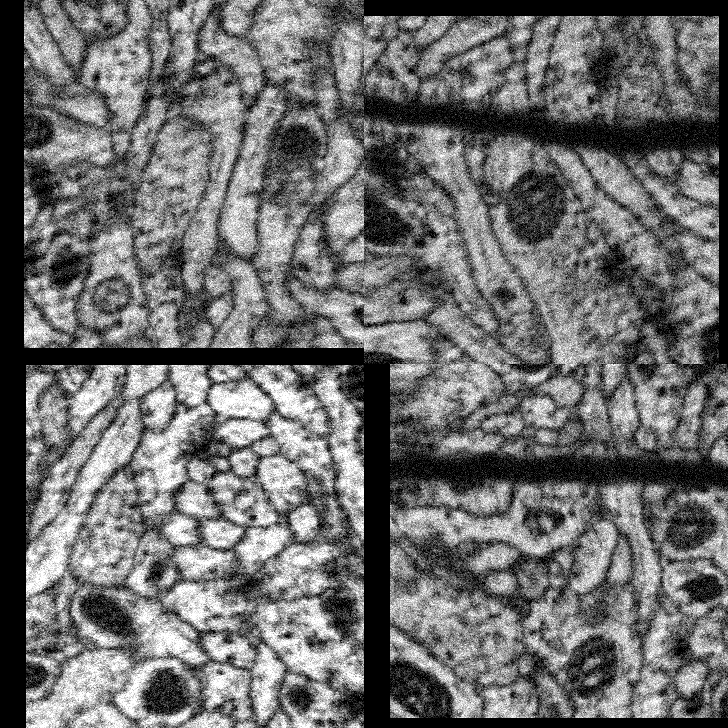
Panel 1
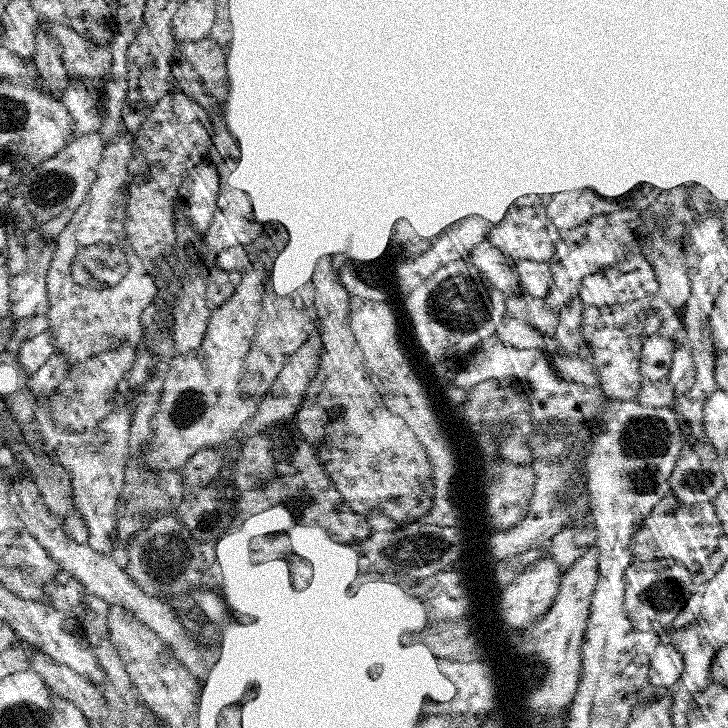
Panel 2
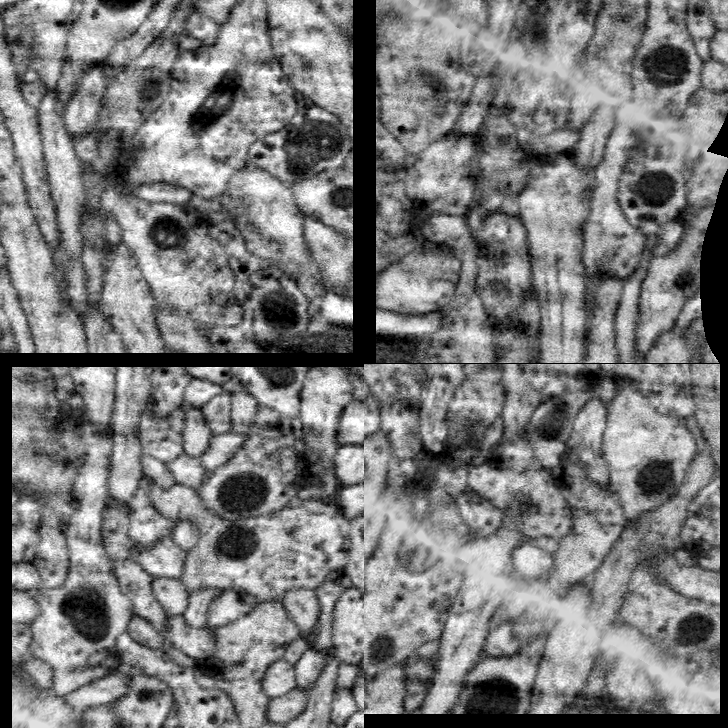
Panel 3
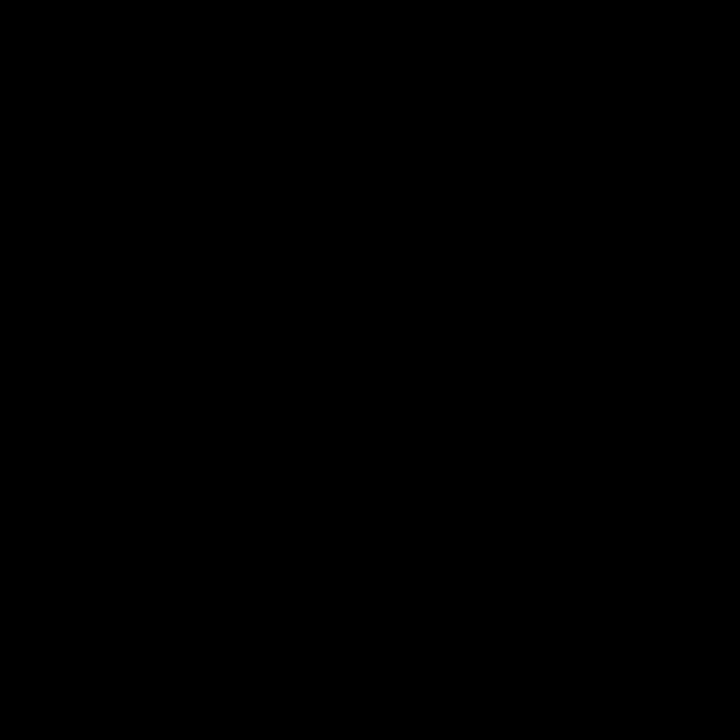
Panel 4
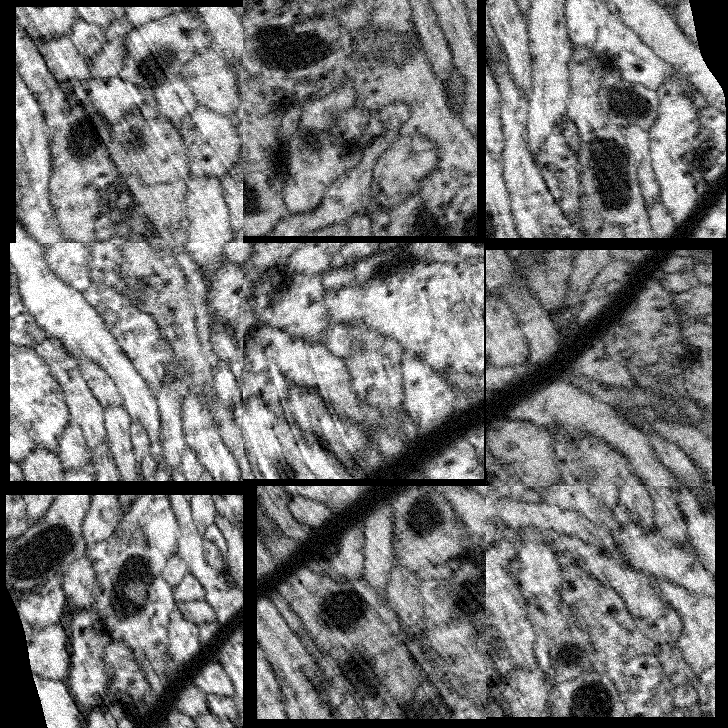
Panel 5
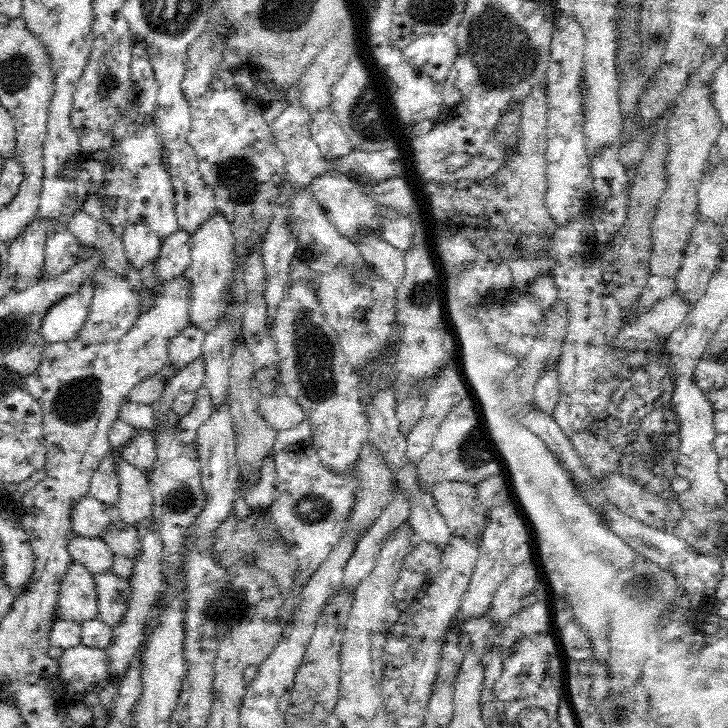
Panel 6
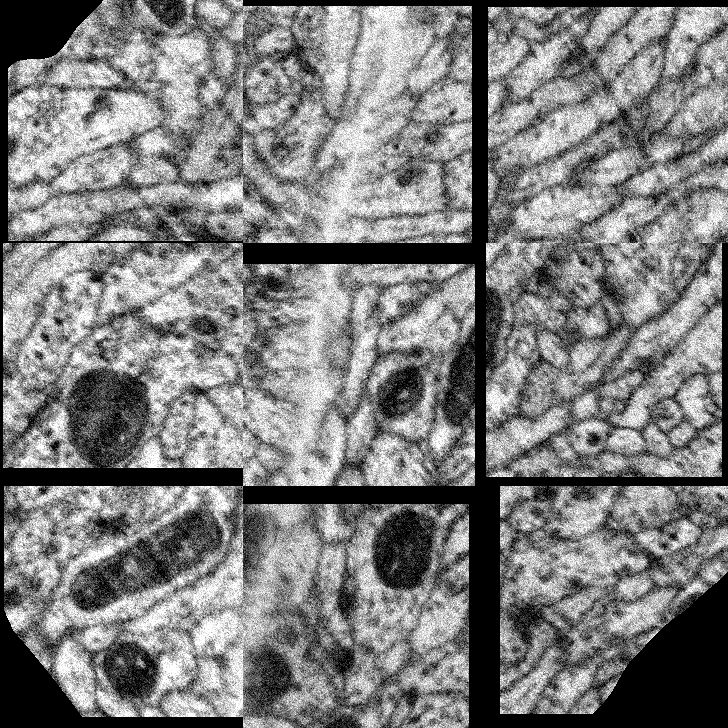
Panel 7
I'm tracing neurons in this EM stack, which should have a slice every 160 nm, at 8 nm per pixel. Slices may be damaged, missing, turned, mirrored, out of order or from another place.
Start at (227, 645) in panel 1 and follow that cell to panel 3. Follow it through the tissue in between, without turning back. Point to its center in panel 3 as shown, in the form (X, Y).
(174, 594)

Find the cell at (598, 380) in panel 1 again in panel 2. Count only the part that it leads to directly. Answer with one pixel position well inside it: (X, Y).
(536, 312)

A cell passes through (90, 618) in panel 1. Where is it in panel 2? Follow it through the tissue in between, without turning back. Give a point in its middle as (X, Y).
(503, 271)

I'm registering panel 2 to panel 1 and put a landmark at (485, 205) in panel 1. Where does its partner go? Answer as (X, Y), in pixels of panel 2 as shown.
(111, 552)

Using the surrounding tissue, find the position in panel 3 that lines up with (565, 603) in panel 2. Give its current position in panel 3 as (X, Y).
(570, 188)

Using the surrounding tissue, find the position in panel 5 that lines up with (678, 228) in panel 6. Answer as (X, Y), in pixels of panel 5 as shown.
(617, 166)

